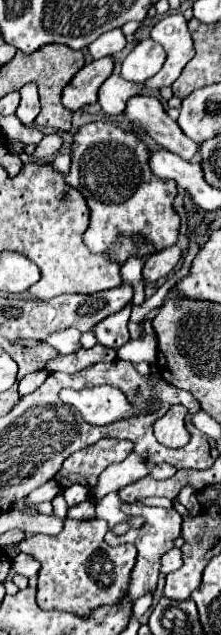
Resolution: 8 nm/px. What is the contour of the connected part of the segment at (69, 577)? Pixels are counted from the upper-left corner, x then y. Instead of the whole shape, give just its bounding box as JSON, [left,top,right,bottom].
[19,519,137,615]

